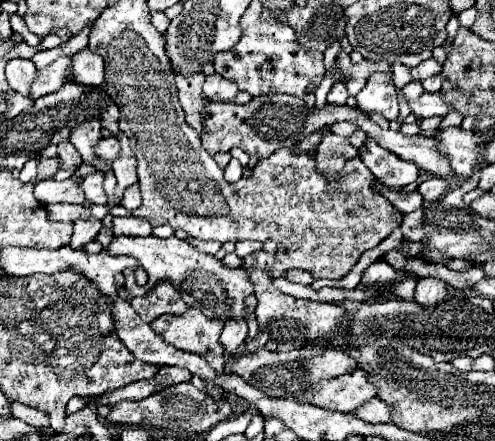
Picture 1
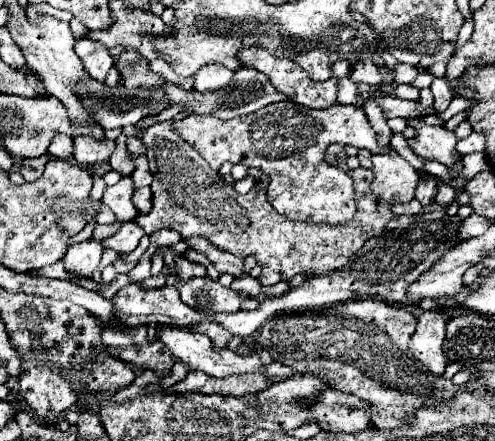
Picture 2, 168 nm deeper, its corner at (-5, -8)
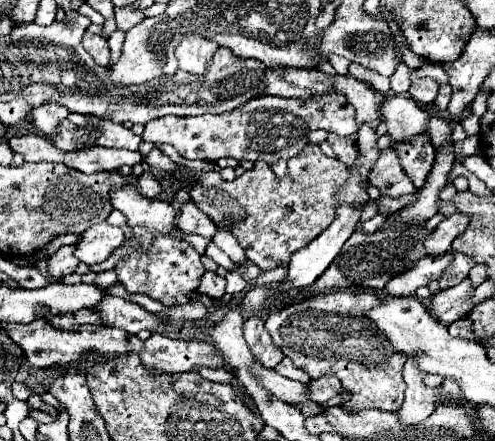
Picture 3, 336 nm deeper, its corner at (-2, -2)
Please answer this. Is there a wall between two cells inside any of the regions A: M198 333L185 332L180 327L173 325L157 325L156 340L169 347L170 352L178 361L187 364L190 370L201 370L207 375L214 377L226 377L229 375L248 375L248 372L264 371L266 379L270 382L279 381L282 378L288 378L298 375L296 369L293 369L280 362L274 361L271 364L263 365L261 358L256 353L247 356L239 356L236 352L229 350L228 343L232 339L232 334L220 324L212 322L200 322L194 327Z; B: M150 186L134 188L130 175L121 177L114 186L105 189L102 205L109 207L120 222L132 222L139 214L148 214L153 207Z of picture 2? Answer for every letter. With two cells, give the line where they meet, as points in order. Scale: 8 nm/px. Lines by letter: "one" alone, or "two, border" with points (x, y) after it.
A: two, border (198, 333), (202, 332), (216, 347), (226, 347)
B: two, border (135, 189), (132, 193), (132, 203), (140, 213)

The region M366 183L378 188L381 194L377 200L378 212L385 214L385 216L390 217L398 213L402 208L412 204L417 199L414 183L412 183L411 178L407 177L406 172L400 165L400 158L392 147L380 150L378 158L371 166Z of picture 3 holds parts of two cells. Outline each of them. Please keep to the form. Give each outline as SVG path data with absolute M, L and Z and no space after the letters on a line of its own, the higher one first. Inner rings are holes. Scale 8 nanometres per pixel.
M394 148L380 150L371 166L366 183L378 188L381 196L399 198L415 192L414 183L407 177L400 165L400 158Z
M417 191L413 194L408 194L399 198L391 198L387 196L381 196L377 200L378 212L385 214L385 216L391 216L398 213L402 208L406 207L417 199Z

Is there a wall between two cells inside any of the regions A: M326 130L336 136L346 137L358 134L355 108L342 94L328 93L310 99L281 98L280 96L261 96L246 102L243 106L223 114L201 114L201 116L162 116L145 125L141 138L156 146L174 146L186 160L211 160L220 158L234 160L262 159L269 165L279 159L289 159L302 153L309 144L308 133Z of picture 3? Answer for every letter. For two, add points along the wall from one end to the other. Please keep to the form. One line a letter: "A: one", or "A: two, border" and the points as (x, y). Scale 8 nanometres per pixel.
A: one

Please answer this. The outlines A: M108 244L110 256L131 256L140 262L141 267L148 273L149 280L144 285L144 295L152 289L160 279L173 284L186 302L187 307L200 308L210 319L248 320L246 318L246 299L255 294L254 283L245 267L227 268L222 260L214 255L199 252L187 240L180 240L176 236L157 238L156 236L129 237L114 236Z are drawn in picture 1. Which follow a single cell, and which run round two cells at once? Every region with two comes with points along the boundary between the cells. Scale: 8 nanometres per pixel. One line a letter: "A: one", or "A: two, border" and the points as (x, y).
A: one

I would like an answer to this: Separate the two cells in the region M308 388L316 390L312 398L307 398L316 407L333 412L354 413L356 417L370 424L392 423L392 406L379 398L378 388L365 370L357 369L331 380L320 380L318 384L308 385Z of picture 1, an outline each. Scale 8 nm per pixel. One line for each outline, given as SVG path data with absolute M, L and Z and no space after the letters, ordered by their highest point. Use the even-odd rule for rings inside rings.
M365 370L345 373L331 380L320 380L318 384L308 385L316 390L309 403L328 411L353 413L369 400L379 397L378 388Z
M377 397L353 412L354 415L370 424L392 423L392 406L389 406L381 398Z

